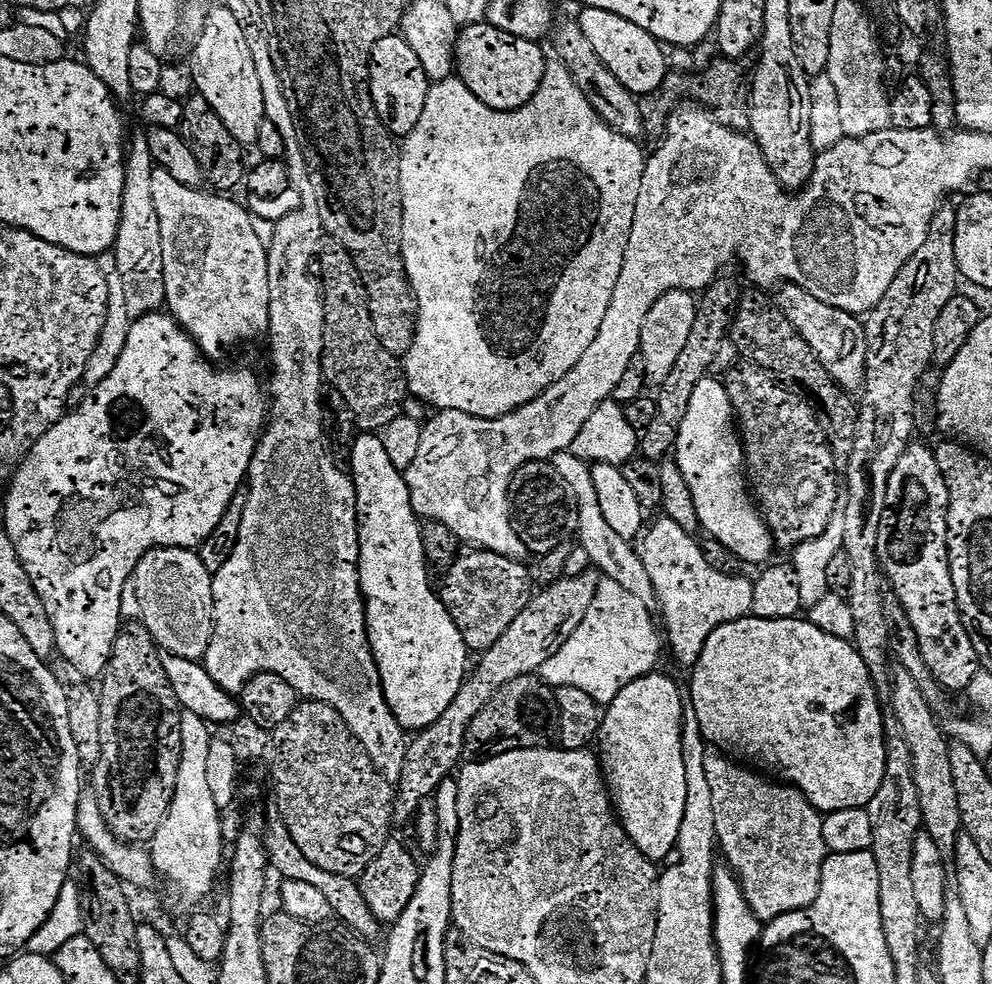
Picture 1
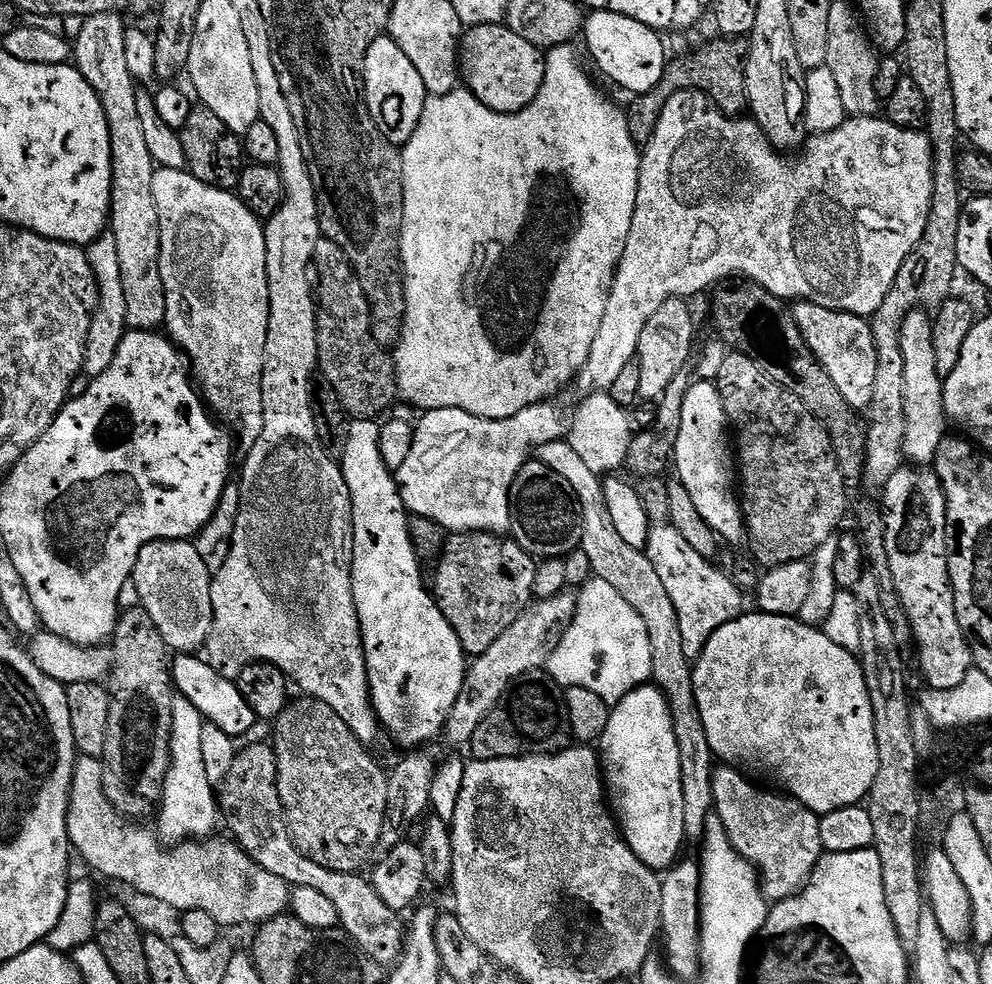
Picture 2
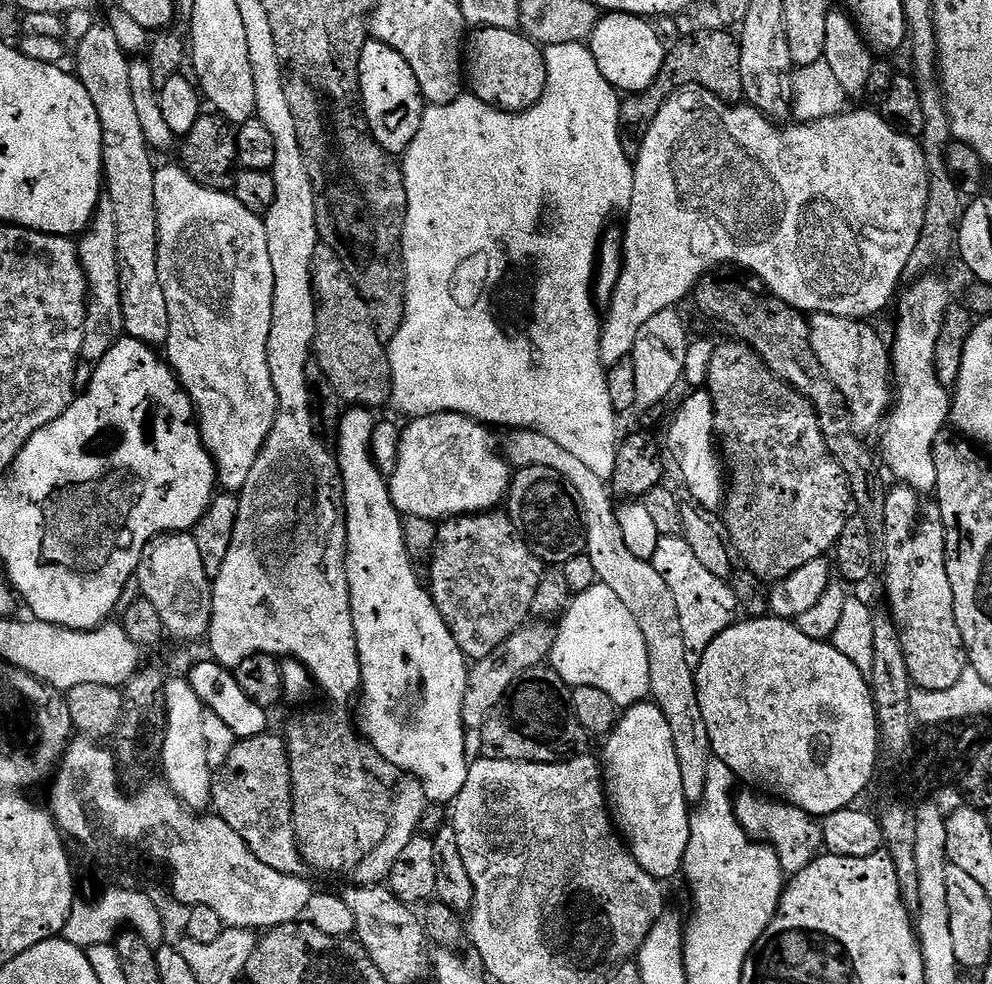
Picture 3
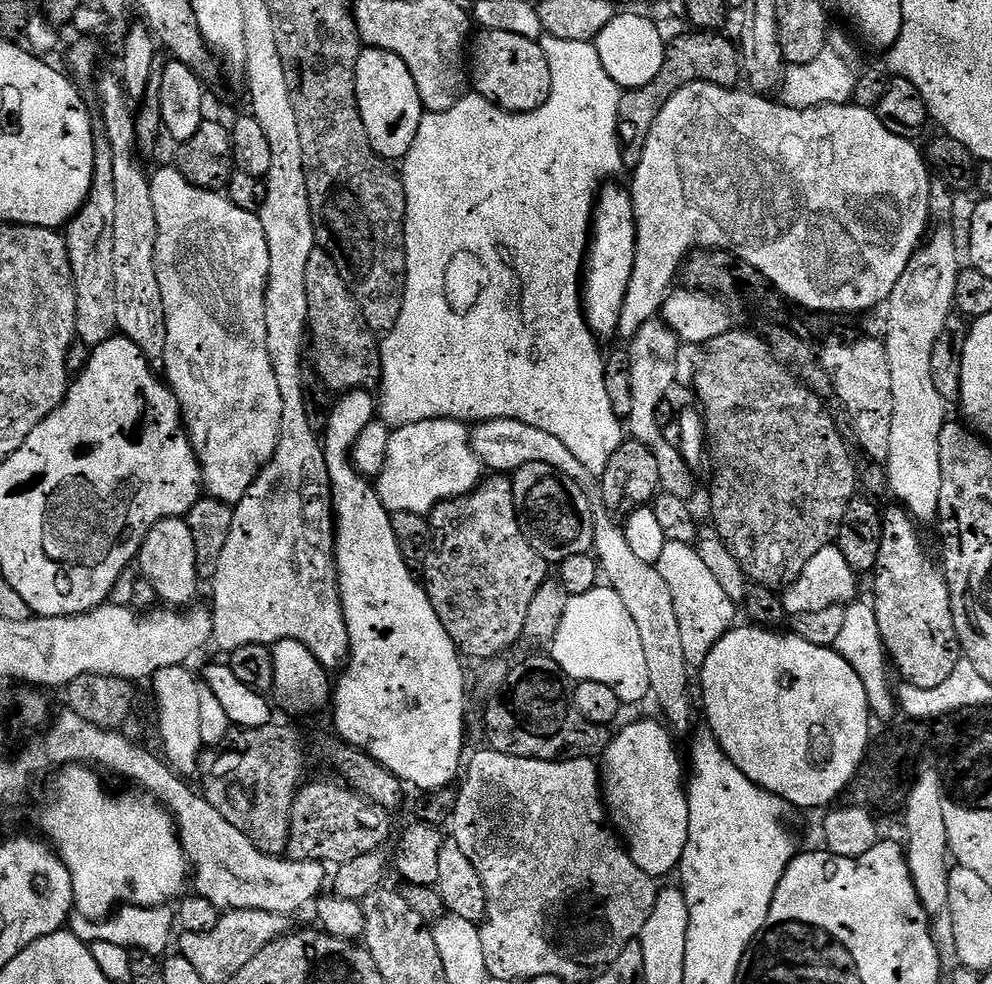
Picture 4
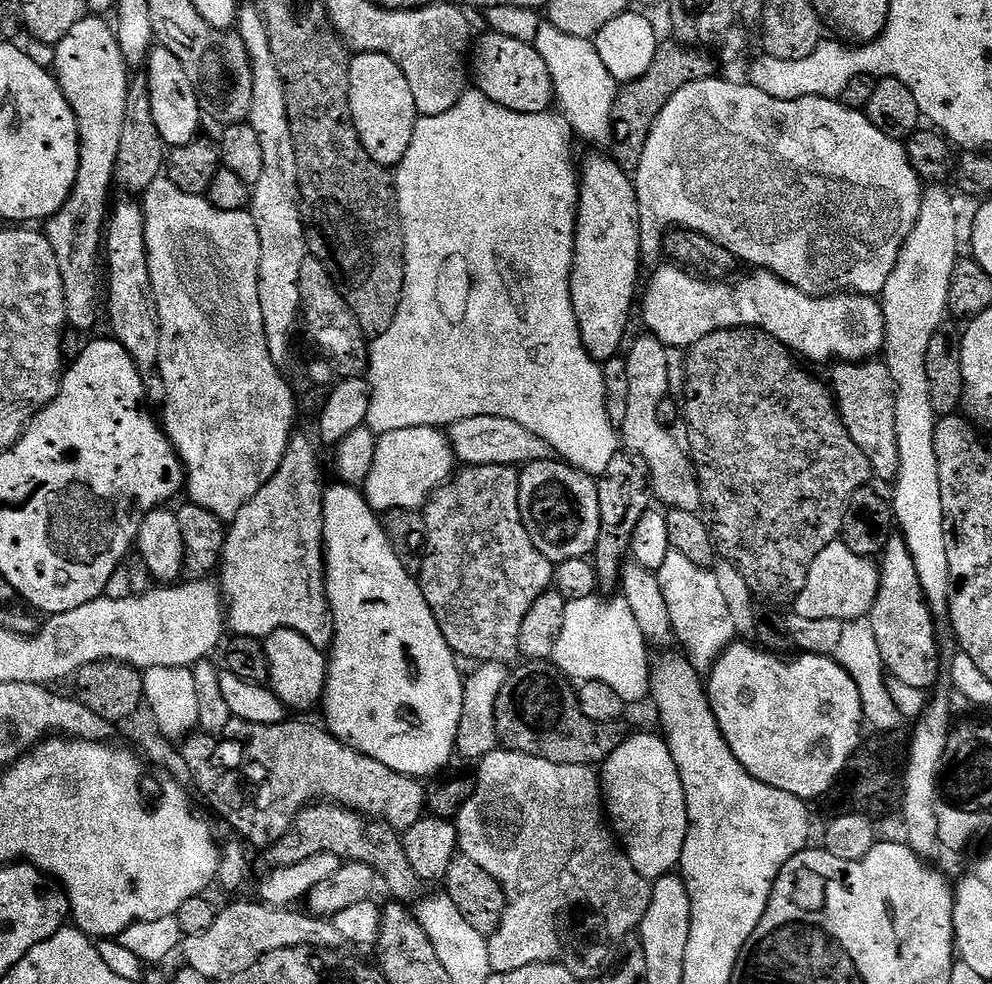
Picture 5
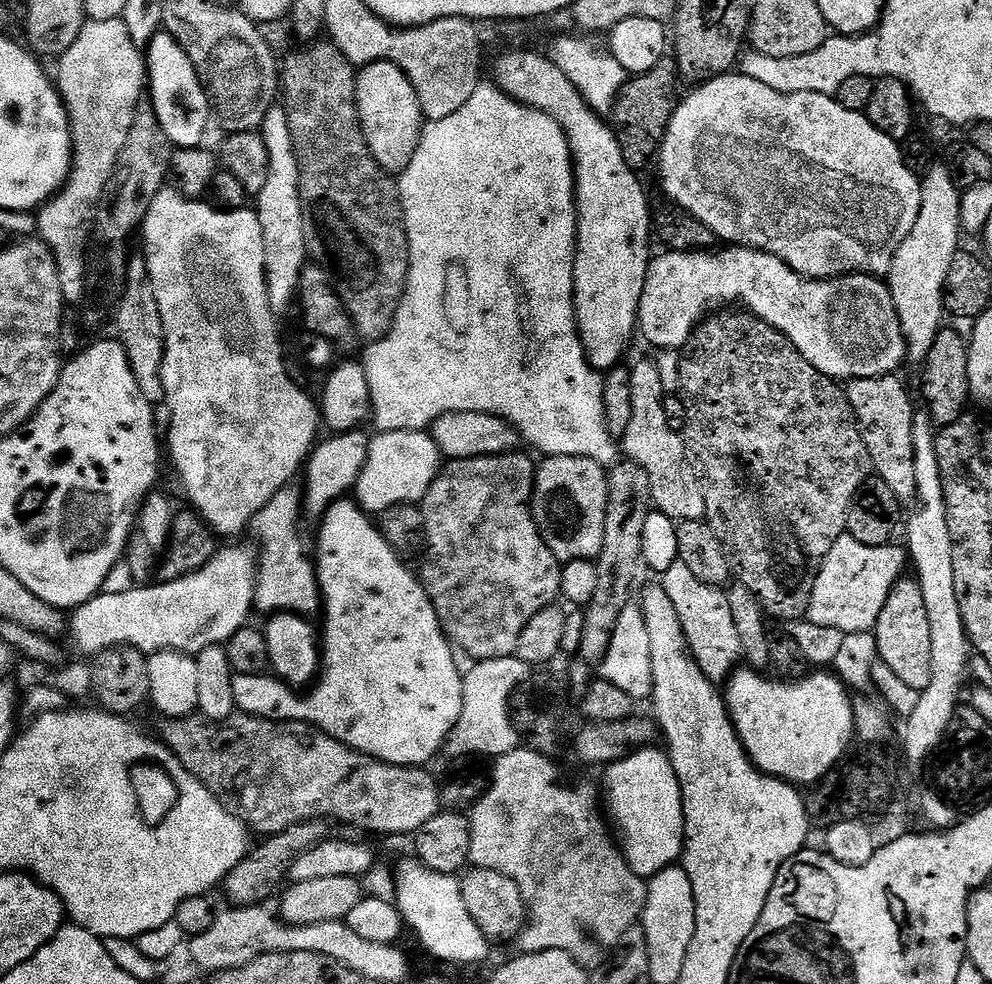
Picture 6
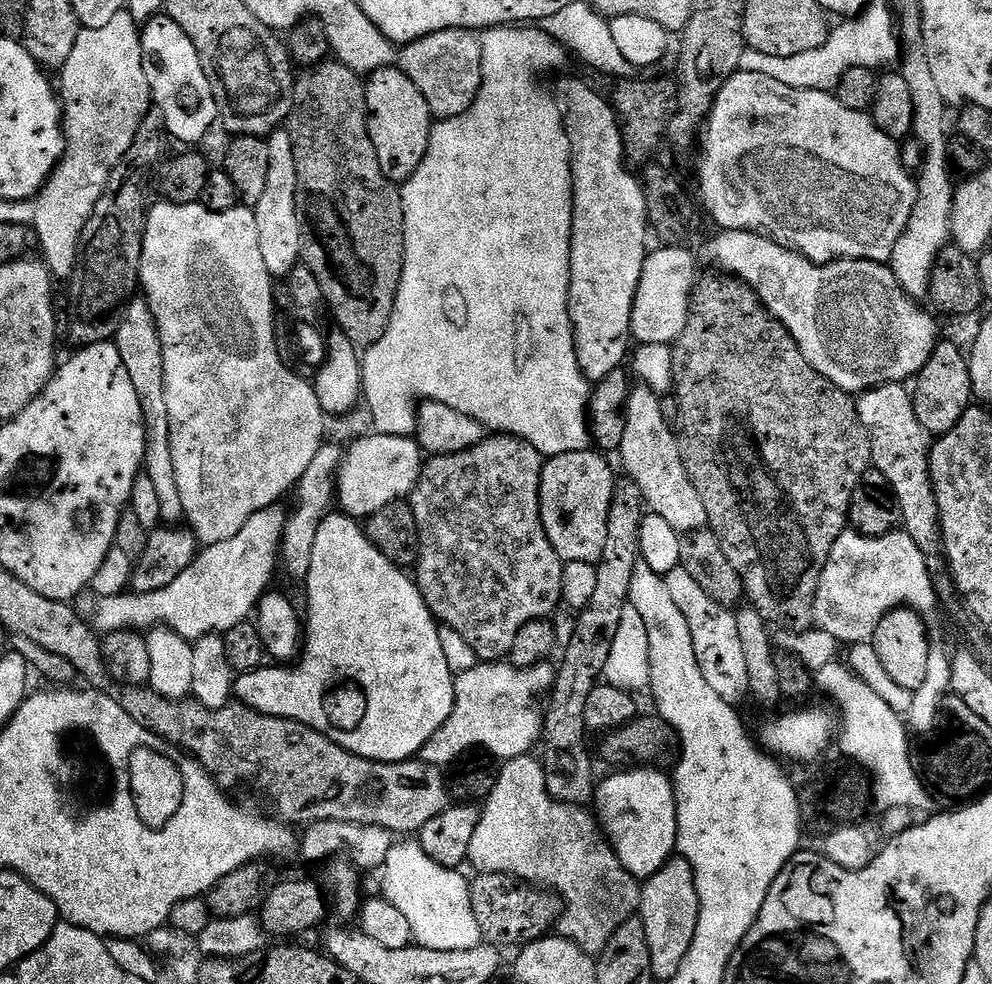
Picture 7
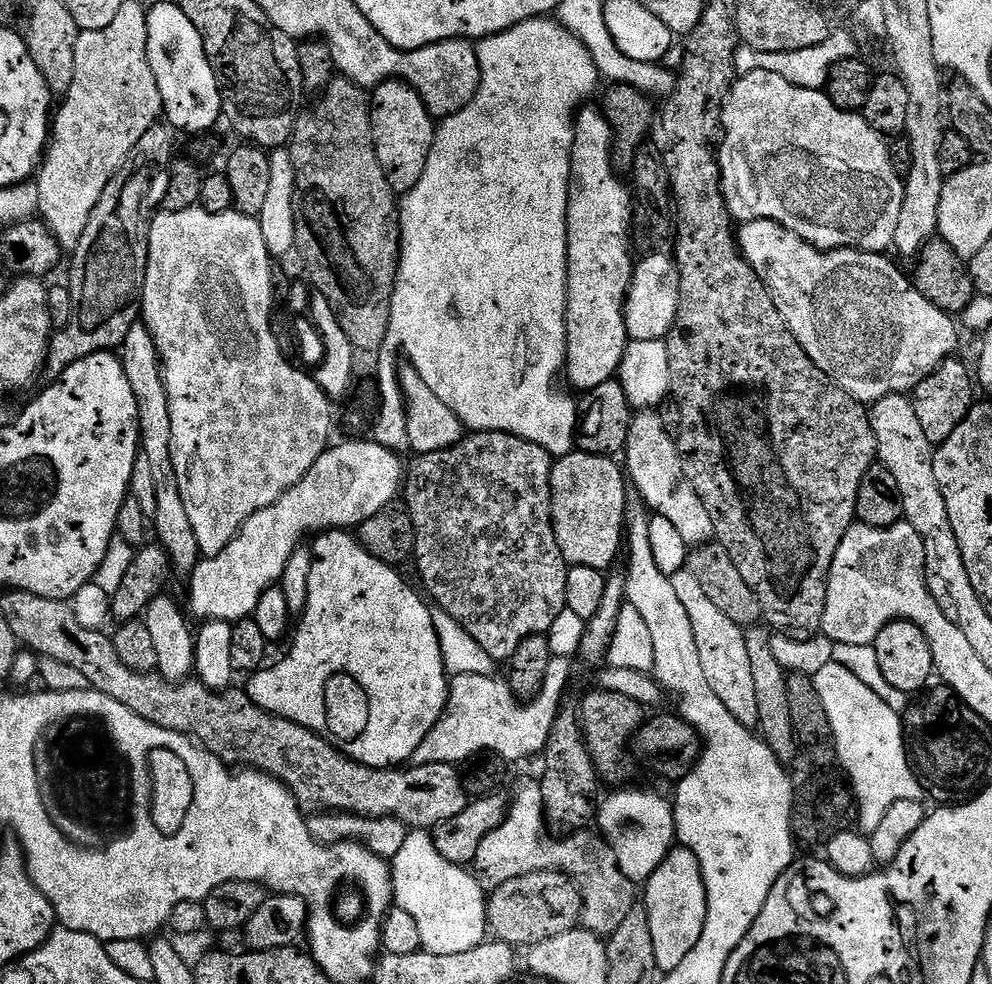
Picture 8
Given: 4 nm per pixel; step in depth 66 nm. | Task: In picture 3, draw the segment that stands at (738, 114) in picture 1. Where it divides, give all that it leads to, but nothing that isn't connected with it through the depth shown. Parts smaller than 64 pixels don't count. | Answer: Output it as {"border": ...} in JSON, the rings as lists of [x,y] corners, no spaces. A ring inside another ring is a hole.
{"border":[[[720,30],[724,32],[700,32],[697,36],[688,36],[685,40],[680,40],[676,45],[667,49],[664,57],[664,65],[658,74],[658,78],[654,78],[654,82],[646,90],[641,92],[633,92],[625,95],[620,102],[620,123],[623,131],[628,132],[635,138],[644,137],[650,130],[650,126],[654,122],[654,118],[658,118],[658,110],[662,110],[662,106],[670,97],[675,94],[678,88],[705,88],[710,90],[720,100],[725,100],[727,104],[738,104],[744,100],[744,91],[742,90],[742,50],[740,49],[739,39],[735,35],[732,36],[731,31]]]}

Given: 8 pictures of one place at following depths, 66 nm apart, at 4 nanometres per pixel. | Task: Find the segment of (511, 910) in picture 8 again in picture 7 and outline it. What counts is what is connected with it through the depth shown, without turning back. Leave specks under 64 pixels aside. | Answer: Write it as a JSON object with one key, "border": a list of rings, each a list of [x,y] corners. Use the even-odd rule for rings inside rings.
{"border":[[[485,872],[471,881],[472,909],[478,918],[478,930],[483,943],[507,950],[511,944],[523,946],[549,935],[548,928],[557,923],[562,912],[562,901],[555,892],[539,886],[525,884],[515,876]]]}

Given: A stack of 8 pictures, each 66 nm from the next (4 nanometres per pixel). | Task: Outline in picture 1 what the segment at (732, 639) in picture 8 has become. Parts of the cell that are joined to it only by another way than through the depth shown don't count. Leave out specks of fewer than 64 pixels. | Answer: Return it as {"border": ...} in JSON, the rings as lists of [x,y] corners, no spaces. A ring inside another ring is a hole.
{"border":[[[660,518],[660,521],[658,521],[658,522],[657,522],[657,524],[656,524],[656,525],[654,525],[654,526],[653,526],[653,528],[652,528],[652,529],[651,529],[651,528],[652,528],[652,525],[651,525],[651,527],[649,527],[649,528],[648,528],[648,529],[647,529],[647,531],[645,531],[645,532],[644,532],[644,533],[643,533],[643,536],[642,536],[642,539],[641,539],[641,540],[640,540],[640,541],[639,541],[639,544],[638,544],[638,551],[639,551],[639,554],[640,554],[640,557],[641,557],[641,558],[642,558],[642,562],[643,562],[643,563],[644,563],[644,565],[645,565],[645,566],[646,566],[646,574],[650,574],[650,582],[654,582],[654,590],[655,590],[655,591],[656,591],[656,599],[657,599],[657,601],[658,601],[658,608],[659,608],[659,611],[661,611],[661,610],[662,610],[662,611],[664,611],[664,616],[665,616],[665,618],[666,618],[666,619],[668,619],[668,628],[669,628],[669,630],[670,630],[670,631],[672,631],[672,656],[673,656],[673,658],[674,658],[674,659],[676,659],[676,660],[677,660],[677,662],[678,662],[678,663],[680,663],[680,664],[681,664],[681,666],[682,666],[682,667],[684,667],[684,670],[690,670],[690,669],[692,669],[692,668],[693,668],[693,666],[694,666],[694,665],[696,665],[696,663],[697,663],[697,662],[698,662],[698,658],[702,658],[702,646],[706,646],[706,638],[710,638],[710,634],[714,634],[714,630],[718,630],[718,626],[726,626],[726,622],[734,622],[734,621],[735,621],[735,620],[740,620],[740,619],[742,619],[742,617],[744,617],[744,616],[747,616],[747,615],[749,615],[749,613],[751,613],[751,610],[752,610],[752,603],[753,603],[753,602],[754,602],[754,590],[753,590],[753,589],[752,589],[752,585],[753,585],[753,581],[752,581],[752,580],[751,580],[751,579],[749,579],[749,580],[747,580],[747,578],[746,578],[746,577],[747,577],[747,575],[744,575],[744,574],[733,574],[733,573],[730,573],[730,572],[726,572],[726,571],[723,571],[723,570],[721,570],[721,569],[719,569],[719,568],[715,568],[715,567],[714,567],[714,566],[710,566],[710,562],[706,562],[706,558],[705,558],[705,557],[704,557],[704,549],[703,549],[703,547],[700,547],[700,546],[697,546],[697,544],[696,544],[696,539],[697,539],[697,537],[696,537],[696,536],[695,536],[695,535],[693,535],[693,533],[690,533],[690,532],[687,532],[687,531],[686,531],[686,530],[682,530],[682,526],[678,526],[678,522],[674,522],[674,521],[673,521],[673,520],[669,520],[669,519],[667,519],[667,518]],[[643,540],[644,540],[644,541],[643,541]],[[640,543],[641,543],[641,544],[640,544]],[[695,544],[696,544],[696,548],[692,548],[692,547],[694,547],[694,546],[695,546]],[[676,548],[692,548],[692,549],[690,549],[690,550],[689,550],[689,552],[688,552],[688,556],[676,556]]]}

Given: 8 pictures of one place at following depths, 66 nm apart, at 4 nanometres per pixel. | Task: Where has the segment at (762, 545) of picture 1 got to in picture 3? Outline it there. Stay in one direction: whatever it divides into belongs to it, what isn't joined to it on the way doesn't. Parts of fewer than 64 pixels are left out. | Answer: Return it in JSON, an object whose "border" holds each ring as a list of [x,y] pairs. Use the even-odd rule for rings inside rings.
{"border":[[[706,390],[689,391],[689,396],[680,404],[676,412],[676,421],[672,424],[672,444],[676,447],[676,456],[680,459],[680,472],[684,475],[684,484],[701,509],[719,509],[726,495],[726,468],[718,451],[716,435],[716,415],[712,405],[712,395]]]}

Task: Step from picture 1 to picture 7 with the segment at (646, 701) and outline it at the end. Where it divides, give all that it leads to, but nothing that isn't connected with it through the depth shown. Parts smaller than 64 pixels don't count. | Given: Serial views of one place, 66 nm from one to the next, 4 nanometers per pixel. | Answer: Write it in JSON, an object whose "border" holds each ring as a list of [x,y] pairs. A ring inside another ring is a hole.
{"border":[[[632,766],[629,772],[616,770],[613,776],[601,779],[595,797],[595,815],[606,833],[612,849],[618,854],[622,866],[637,880],[649,880],[676,852],[678,814],[676,790],[671,779],[663,776],[656,766]]]}

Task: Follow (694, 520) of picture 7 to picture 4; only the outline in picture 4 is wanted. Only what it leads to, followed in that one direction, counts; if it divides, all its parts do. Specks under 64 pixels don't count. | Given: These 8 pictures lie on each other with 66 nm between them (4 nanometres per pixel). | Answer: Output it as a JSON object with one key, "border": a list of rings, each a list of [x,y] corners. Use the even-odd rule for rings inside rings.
{"border":[[[663,319],[647,320],[635,334],[630,337],[630,346],[627,345],[626,351],[630,358],[630,386],[634,390],[634,403],[630,409],[630,414],[626,417],[626,432],[631,439],[642,442],[658,458],[658,478],[660,487],[664,492],[674,494],[674,498],[682,498],[691,501],[692,495],[696,492],[696,475],[693,468],[688,465],[684,456],[680,453],[679,447],[672,444],[664,437],[664,432],[660,429],[660,420],[656,415],[660,412],[660,403],[668,396],[668,391],[675,386],[679,377],[679,354],[682,351],[682,342],[670,330],[670,326],[665,324]]]}

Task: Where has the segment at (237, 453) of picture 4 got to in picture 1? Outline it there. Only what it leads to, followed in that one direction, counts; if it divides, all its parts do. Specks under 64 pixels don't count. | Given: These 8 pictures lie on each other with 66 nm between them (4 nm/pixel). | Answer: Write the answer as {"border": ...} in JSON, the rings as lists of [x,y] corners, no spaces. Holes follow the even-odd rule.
{"border":[[[164,168],[154,170],[154,206],[158,206],[158,218],[162,222],[162,270],[166,278],[164,303],[170,315],[193,336],[205,357],[209,361],[216,362],[219,361],[216,360],[219,356],[234,351],[239,344],[248,344],[251,340],[258,339],[260,335],[263,337],[267,333],[268,323],[270,322],[270,270],[268,269],[268,250],[265,237],[260,237],[260,232],[256,229],[255,222],[248,217],[247,210],[242,205],[235,204],[232,198],[227,195],[217,194],[212,190],[204,191],[178,182],[178,178],[174,178],[174,174],[170,174]]]}

